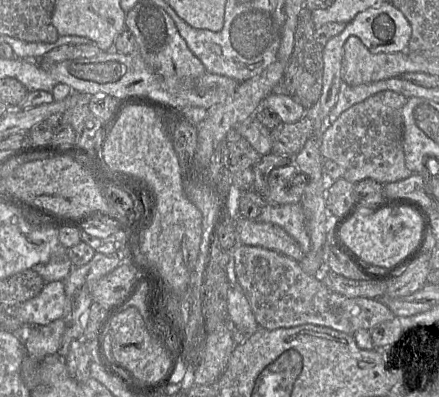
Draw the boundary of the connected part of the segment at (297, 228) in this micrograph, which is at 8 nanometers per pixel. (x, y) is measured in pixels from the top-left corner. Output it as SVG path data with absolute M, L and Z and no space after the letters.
M268 203L256 220L281 227L297 241L304 254L310 251L311 242L306 229L305 214L301 203L285 205Z

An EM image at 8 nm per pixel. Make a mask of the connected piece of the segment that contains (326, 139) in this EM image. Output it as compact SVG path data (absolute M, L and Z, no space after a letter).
M383 91L344 111L327 128L320 139L319 149L323 160L329 159L337 163L342 169L343 178L353 184L369 178L384 185L411 176L413 172L406 166L403 150L404 120L402 111L407 100L408 98L397 92Z

